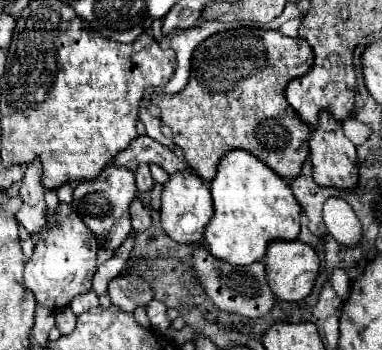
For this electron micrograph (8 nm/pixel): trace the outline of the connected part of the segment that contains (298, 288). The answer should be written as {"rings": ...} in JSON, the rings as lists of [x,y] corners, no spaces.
{"rings":[[[273,241],[273,243],[269,243],[269,249],[267,249],[267,255],[263,261],[267,265],[269,287],[275,291],[277,299],[283,299],[283,301],[305,299],[315,285],[319,265],[321,265],[315,249],[301,241]]]}

